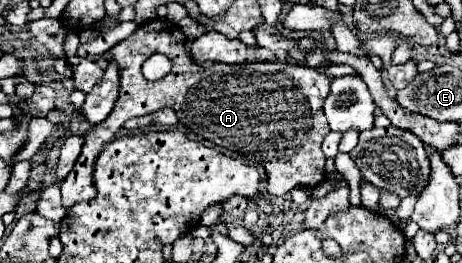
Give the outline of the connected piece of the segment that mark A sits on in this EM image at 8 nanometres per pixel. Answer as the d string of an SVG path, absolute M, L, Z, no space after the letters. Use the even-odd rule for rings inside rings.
M163 18L141 24L137 32L115 44L103 58L113 60L119 66L119 98L109 118L85 134L81 156L77 158L73 172L61 182L65 208L97 196L93 186L93 166L97 154L101 154L101 146L111 142L129 118L145 116L161 108L173 108L179 122L203 140L211 140L221 148L261 164L267 172L267 192L273 196L283 196L295 186L313 188L325 180L321 142L329 134L323 114L323 102L329 94L329 78L323 72L303 64L283 62L243 62L237 66L195 64L185 50L185 36L179 26ZM155 52L165 54L173 62L173 68L165 78L147 82L141 74L141 66Z

